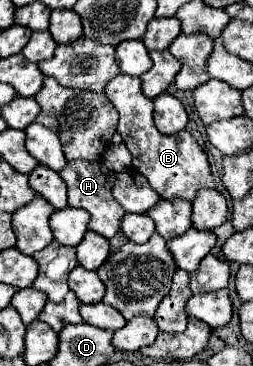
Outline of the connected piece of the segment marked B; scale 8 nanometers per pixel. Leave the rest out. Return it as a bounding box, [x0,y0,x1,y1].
[104,73,214,201]

